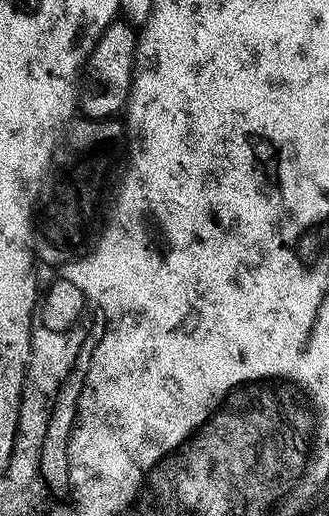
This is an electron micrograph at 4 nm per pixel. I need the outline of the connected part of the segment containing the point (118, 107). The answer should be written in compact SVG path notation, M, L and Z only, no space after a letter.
M125 20L109 22L90 50L80 78L80 110L87 118L114 118L125 111L134 79L134 54L138 50L135 27Z

